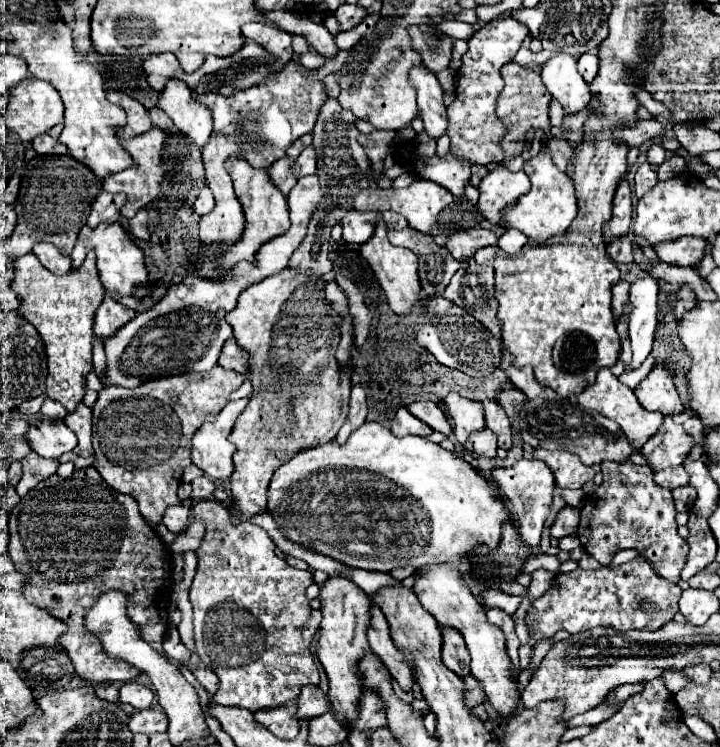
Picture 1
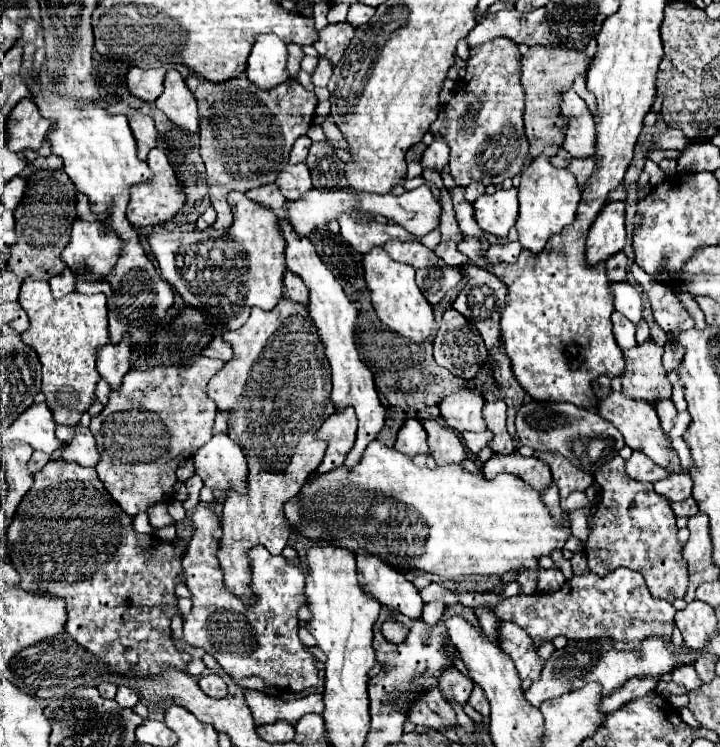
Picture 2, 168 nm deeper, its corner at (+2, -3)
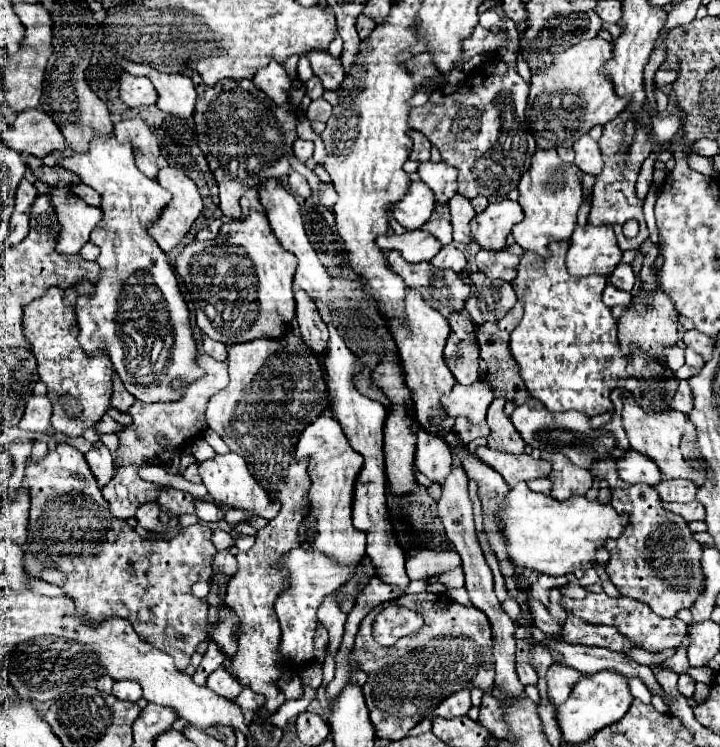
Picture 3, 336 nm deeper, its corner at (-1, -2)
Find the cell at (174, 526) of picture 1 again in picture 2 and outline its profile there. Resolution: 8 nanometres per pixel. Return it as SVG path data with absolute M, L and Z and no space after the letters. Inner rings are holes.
M154 504L154 508L150 508L150 512L148 512L148 520L150 520L152 528L156 528L156 530L174 524L174 520L170 518L170 514L166 510L166 504Z

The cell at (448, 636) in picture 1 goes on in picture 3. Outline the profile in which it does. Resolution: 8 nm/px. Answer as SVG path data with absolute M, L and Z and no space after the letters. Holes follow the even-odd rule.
M457 691L457 693L449 695L447 699L443 699L443 701L437 705L435 715L437 715L437 717L451 719L451 717L467 715L469 709L471 709L471 697L469 697L469 691Z

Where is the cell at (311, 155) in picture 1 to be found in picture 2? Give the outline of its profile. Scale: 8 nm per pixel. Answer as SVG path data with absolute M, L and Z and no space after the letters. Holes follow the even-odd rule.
M286 164L276 178L276 184L280 188L280 192L284 194L284 198L288 202L298 200L304 192L308 192L312 188L310 184L310 172L306 164Z

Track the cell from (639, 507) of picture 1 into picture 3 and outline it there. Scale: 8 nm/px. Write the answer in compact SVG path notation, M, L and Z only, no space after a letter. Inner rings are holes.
M601 459L591 467L591 473L599 479L605 479L611 489L611 507L619 513L629 513L629 523L623 529L623 533L617 539L607 539L605 549L609 551L609 561L605 565L605 571L609 575L609 581L617 587L617 591L625 597L633 597L639 601L645 601L651 605L651 609L659 617L673 617L679 609L691 607L693 599L697 599L697 591L701 591L701 545L693 539L693 533L687 527L687 521L681 519L681 515L667 511L661 505L661 497L651 485L631 485L625 483L617 475L617 459Z

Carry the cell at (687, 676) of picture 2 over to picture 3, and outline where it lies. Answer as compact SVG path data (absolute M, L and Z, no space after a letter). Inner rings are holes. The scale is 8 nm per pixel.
M681 673L679 675L679 687L681 687L681 693L689 699L693 695L693 691L695 691L695 679L691 675L687 675L687 673Z

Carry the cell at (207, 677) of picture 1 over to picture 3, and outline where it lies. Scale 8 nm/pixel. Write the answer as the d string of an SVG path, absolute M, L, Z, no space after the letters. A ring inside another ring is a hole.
M217 669L213 671L209 677L207 677L207 683L205 683L213 693L225 697L225 699L235 699L239 693L241 693L241 683L231 677L225 669Z

